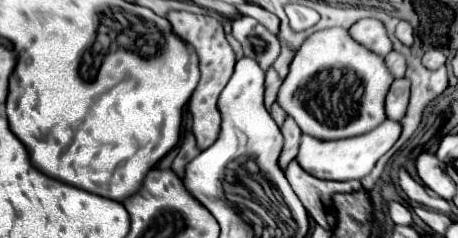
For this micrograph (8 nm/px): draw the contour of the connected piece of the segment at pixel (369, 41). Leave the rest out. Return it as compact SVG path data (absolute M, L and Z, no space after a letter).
M376 18L358 20L350 28L350 34L354 40L358 40L360 44L364 44L366 48L370 48L372 52L376 52L380 56L386 56L392 52L392 40L386 32L386 26Z

